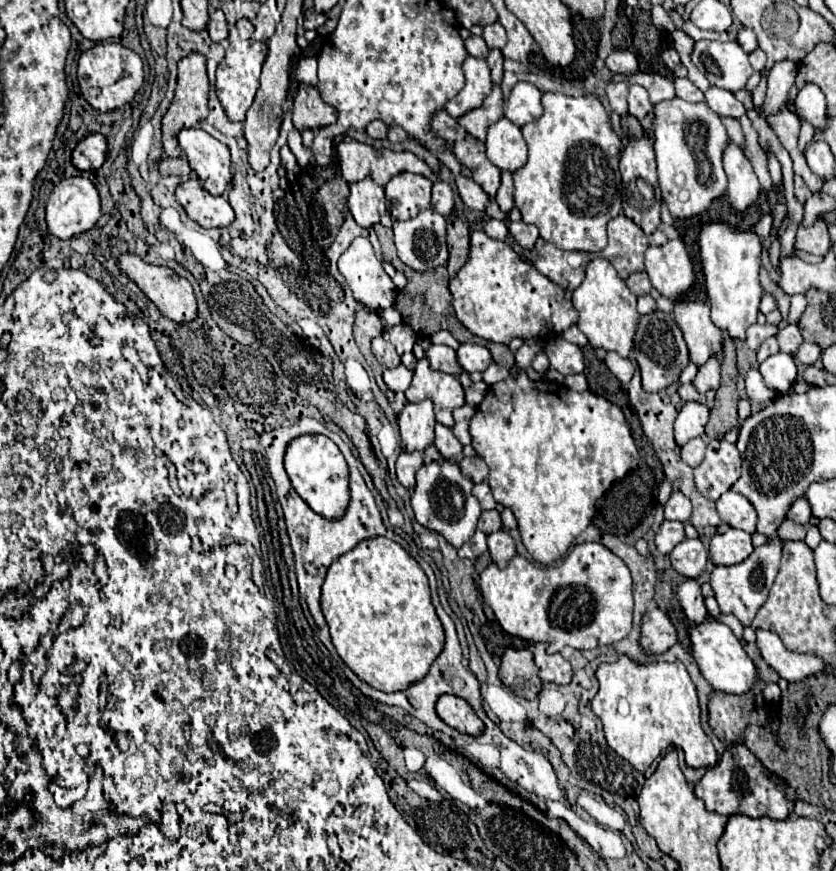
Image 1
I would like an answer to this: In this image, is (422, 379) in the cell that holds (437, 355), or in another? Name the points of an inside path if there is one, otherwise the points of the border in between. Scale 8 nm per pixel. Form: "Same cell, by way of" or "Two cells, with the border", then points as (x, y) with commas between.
Two cells, with the border (426, 357), (427, 360), (429, 360), (431, 368), (433, 370), (438, 370), (439, 372), (444, 372), (445, 374), (452, 374), (453, 376), (458, 376)

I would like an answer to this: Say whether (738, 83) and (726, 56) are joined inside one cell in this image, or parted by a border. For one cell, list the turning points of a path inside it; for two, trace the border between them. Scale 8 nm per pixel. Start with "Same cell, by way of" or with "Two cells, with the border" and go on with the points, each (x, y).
Same cell, by way of (734, 69)

